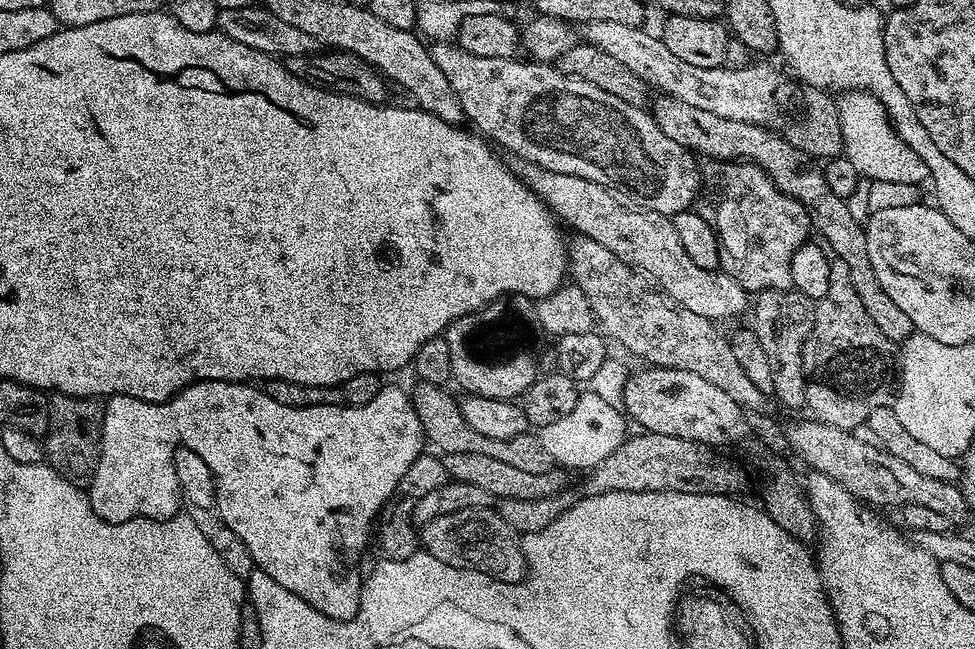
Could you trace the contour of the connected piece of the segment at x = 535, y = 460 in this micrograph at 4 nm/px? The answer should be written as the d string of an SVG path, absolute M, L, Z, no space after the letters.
M417 383L416 389L411 389L410 395L412 405L418 414L418 422L422 422L425 441L432 444L441 453L447 454L490 454L490 458L499 458L510 466L515 466L518 470L529 472L529 474L546 474L546 470L553 468L554 463L550 454L546 454L545 447L540 443L536 434L525 434L515 436L509 440L502 438L485 438L483 434L478 434L478 430L462 418L459 399L451 396L447 387L438 384Z

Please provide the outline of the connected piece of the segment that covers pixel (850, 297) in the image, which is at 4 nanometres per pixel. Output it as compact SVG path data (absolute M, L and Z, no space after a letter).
M833 259L830 266L830 290L822 299L815 301L816 313L810 334L804 339L804 377L806 378L807 411L823 424L838 426L849 430L867 425L868 416L876 408L891 405L894 400L894 344L874 326L866 306L862 306L854 286L850 286L850 269L846 262Z

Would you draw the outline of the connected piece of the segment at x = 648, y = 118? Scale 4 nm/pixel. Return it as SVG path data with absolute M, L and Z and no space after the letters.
M455 42L433 43L430 51L434 62L438 62L438 70L446 74L446 82L450 82L467 121L472 122L471 127L489 141L500 143L501 149L509 148L521 161L601 184L629 205L645 212L657 212L671 218L693 207L692 199L701 191L702 172L698 164L696 168L697 157L687 148L678 146L678 142L666 138L666 134L658 130L651 111L630 106L630 102L622 102L622 98L614 98L614 94L606 94L606 90L598 90L598 86L590 82L562 74L559 67L548 62L481 58L462 50Z

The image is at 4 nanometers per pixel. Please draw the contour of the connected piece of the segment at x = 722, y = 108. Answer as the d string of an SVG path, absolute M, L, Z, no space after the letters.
M590 22L583 25L582 40L585 44L598 46L606 54L618 58L622 66L638 74L657 93L679 98L690 106L698 106L722 118L734 118L734 122L750 122L765 126L776 126L788 104L788 84L780 77L776 68L768 64L751 62L742 69L728 69L725 66L693 66L683 58L677 58L664 45L659 35L651 36L643 27L622 26L618 22Z

